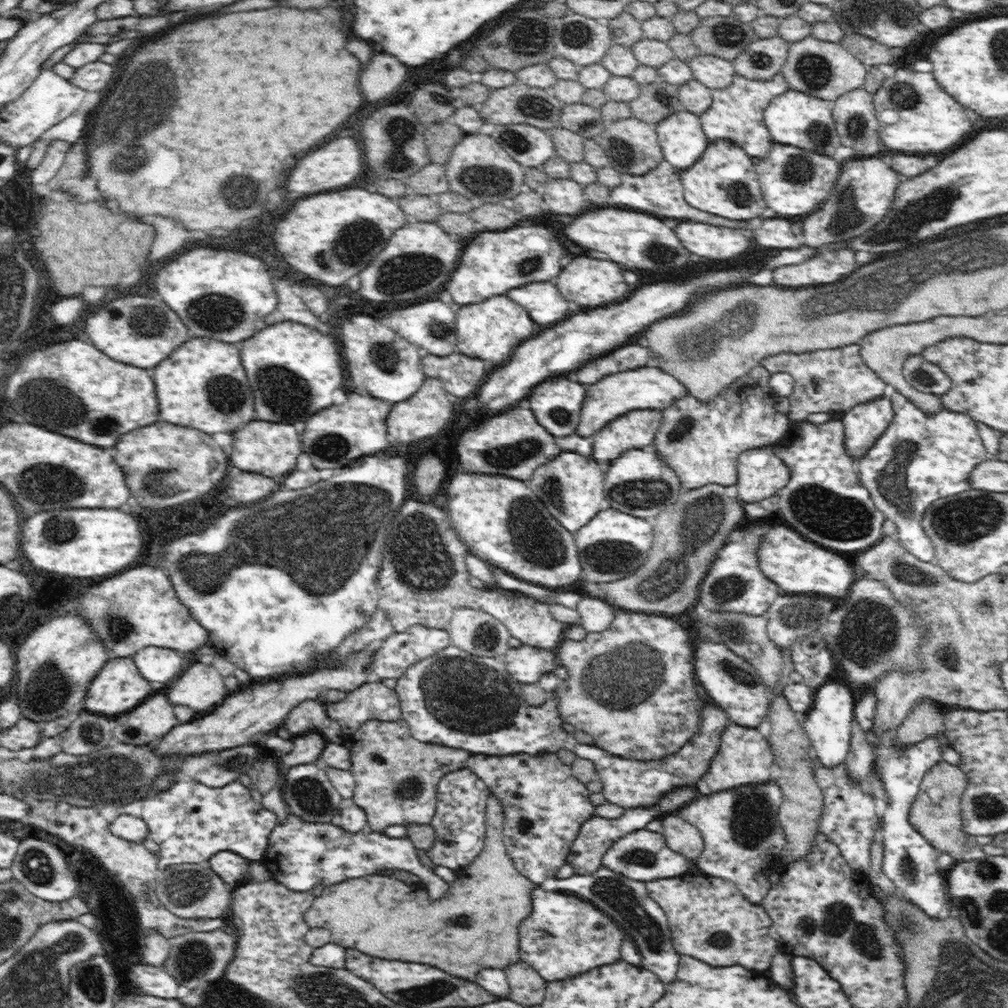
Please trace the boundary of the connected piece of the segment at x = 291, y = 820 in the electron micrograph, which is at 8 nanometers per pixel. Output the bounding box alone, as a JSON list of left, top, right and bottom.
[261,813,448,900]

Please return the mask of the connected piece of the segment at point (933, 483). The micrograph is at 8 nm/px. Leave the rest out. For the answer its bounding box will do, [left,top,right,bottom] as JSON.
[859,390,993,562]

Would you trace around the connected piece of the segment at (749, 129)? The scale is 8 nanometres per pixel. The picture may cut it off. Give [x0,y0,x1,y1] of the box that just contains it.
[699,73,788,158]

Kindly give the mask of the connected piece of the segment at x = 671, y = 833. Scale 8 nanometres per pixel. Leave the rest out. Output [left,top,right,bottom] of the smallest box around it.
[661,813,704,860]

